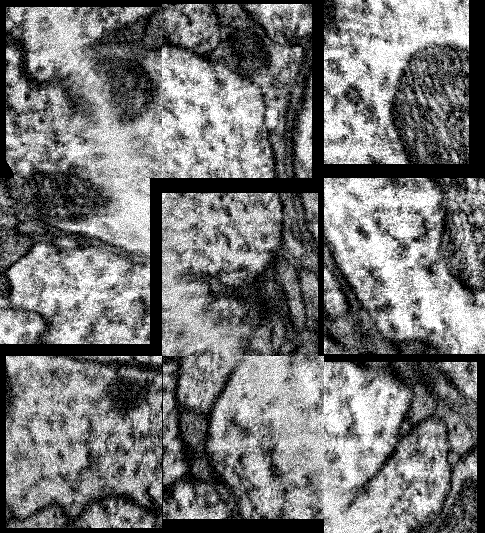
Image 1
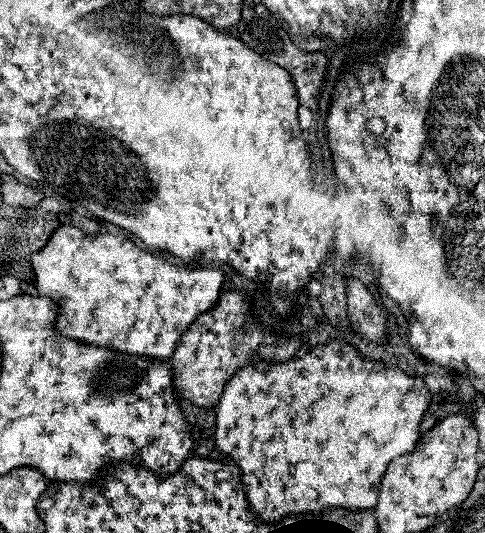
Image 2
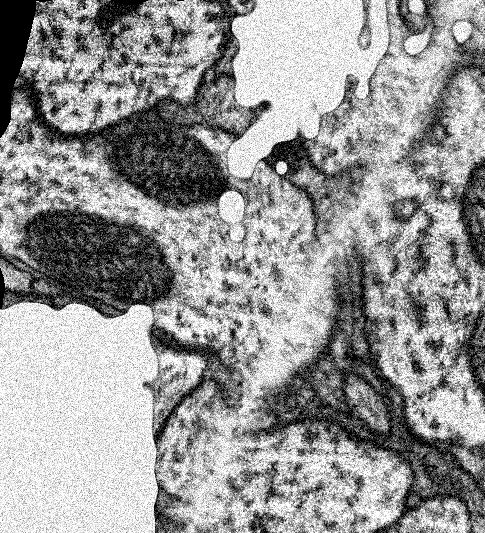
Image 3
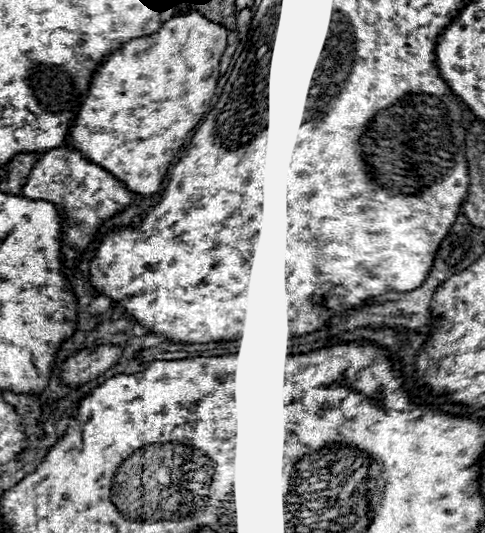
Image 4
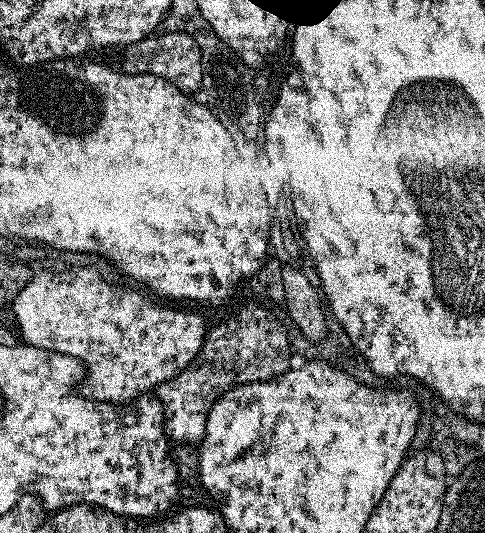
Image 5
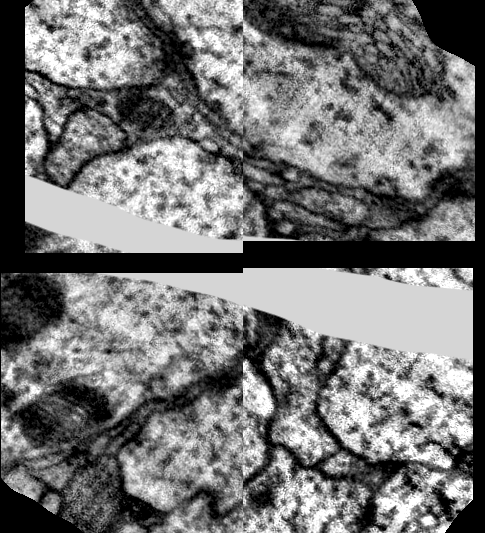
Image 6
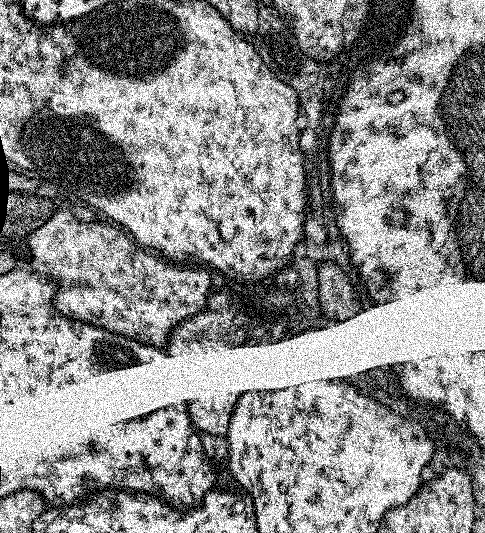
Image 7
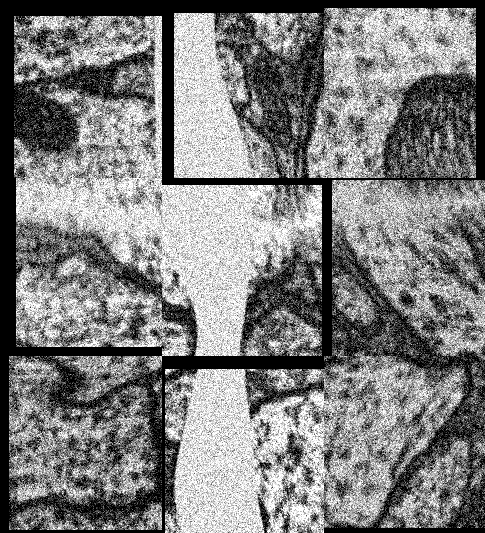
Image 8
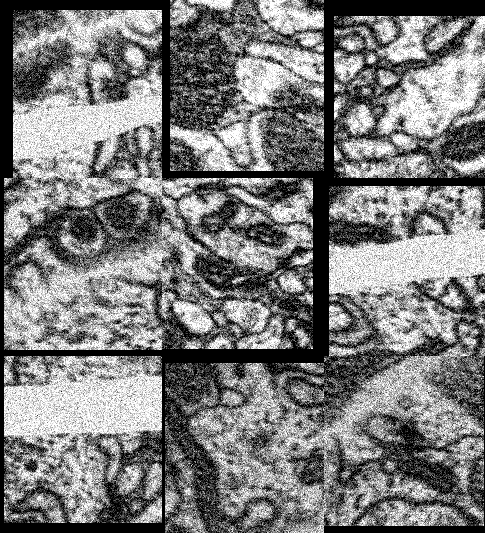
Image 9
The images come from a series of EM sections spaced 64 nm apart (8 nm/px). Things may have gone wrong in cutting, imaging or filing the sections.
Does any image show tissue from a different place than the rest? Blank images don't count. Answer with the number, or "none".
9

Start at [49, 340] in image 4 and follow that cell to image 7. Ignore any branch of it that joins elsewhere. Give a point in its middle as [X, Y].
[310, 463]

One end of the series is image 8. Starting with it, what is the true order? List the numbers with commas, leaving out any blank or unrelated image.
8, 5, 6, 1, 7, 2, 3, 4

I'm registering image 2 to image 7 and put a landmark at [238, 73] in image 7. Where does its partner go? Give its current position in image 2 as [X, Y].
[226, 70]

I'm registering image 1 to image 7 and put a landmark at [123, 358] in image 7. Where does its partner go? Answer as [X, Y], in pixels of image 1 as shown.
[129, 395]

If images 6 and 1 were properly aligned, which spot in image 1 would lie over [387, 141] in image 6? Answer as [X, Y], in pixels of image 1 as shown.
[409, 276]

